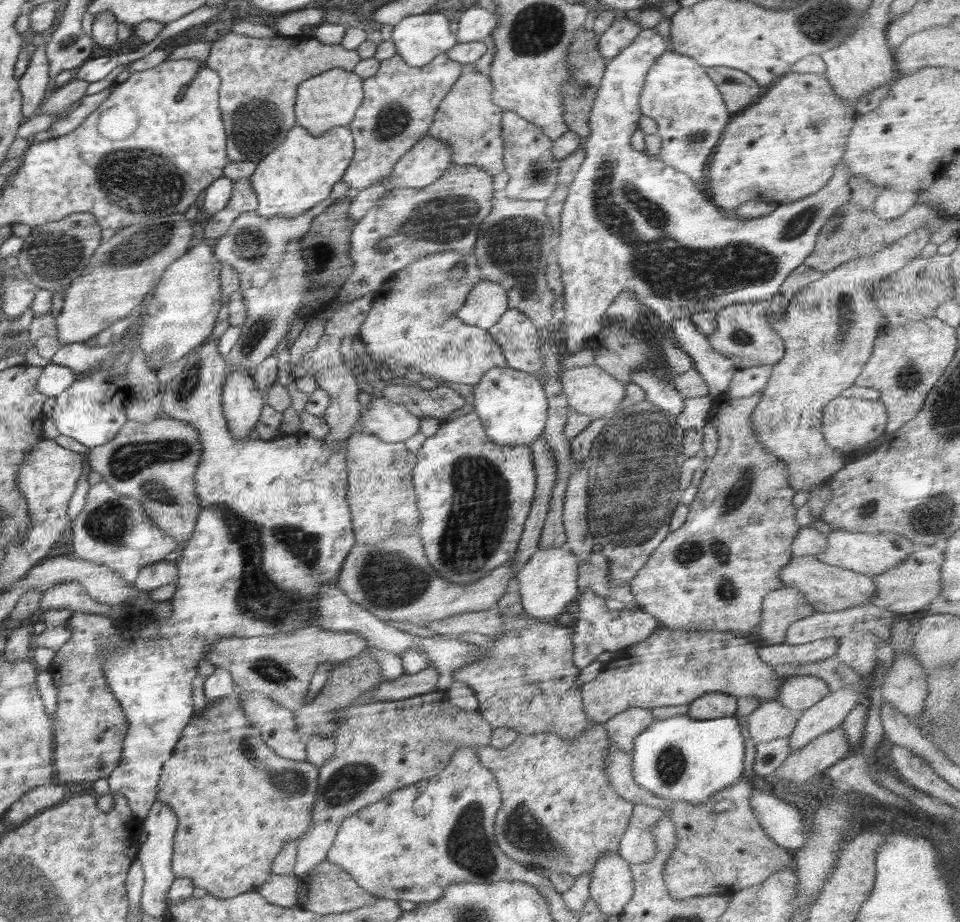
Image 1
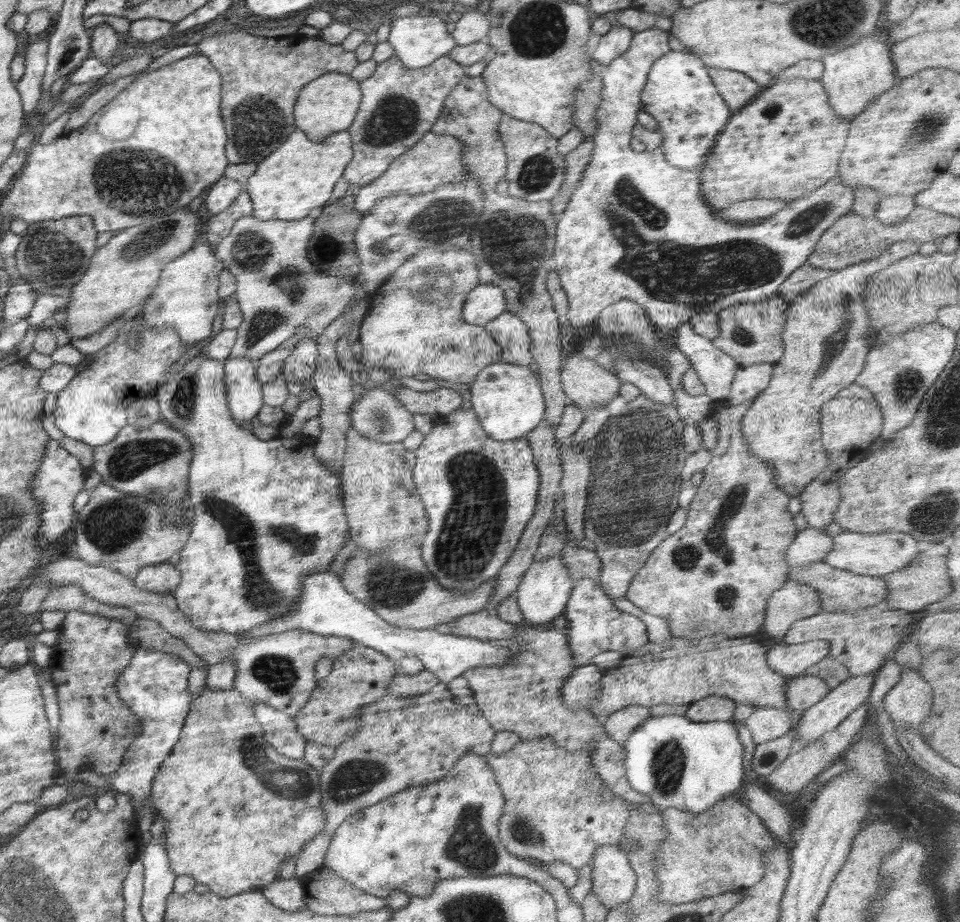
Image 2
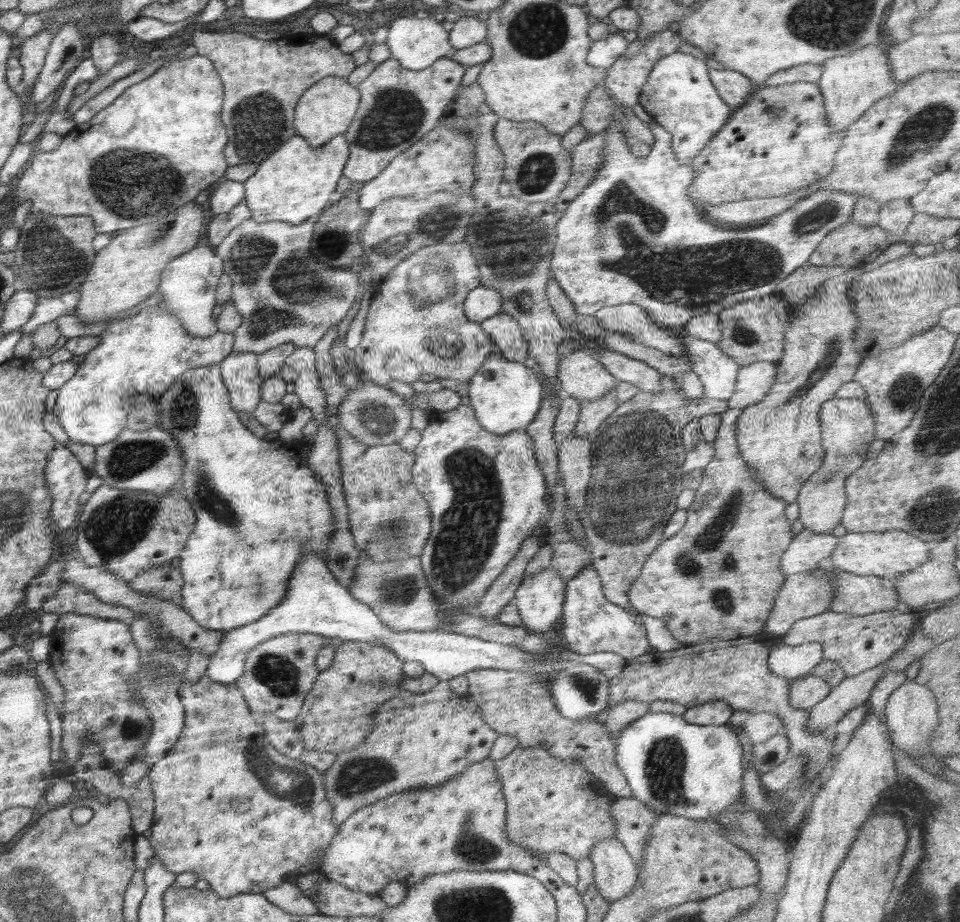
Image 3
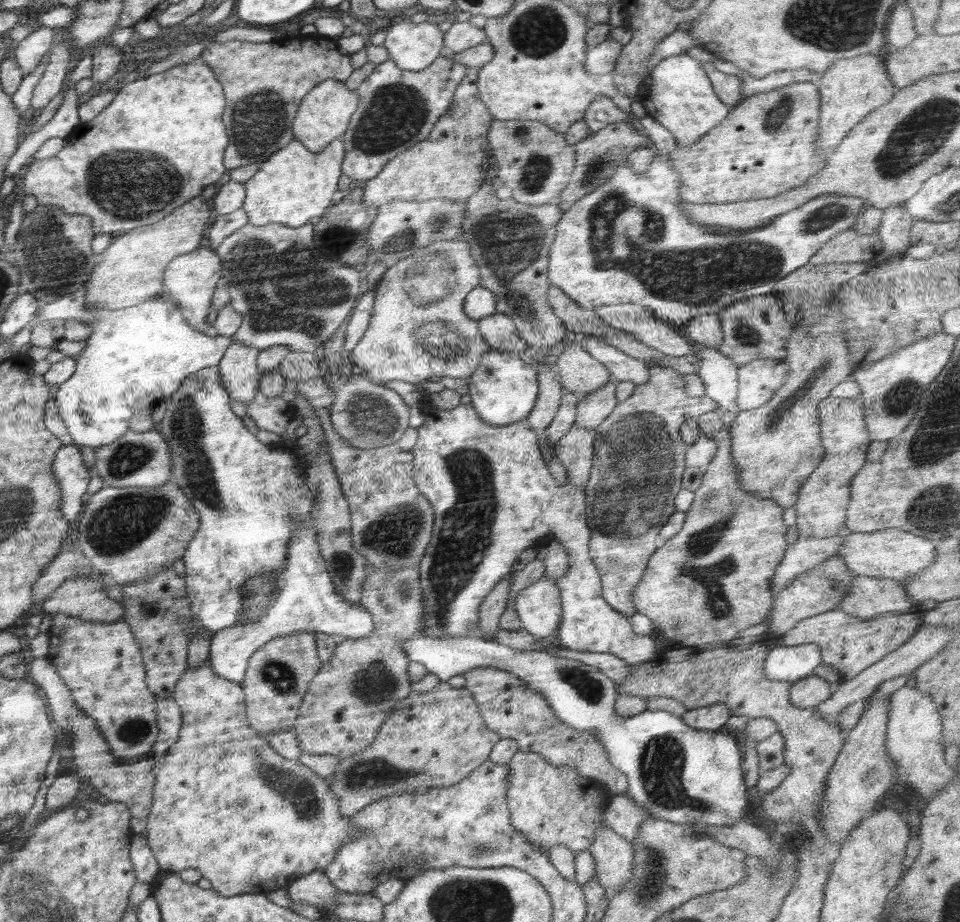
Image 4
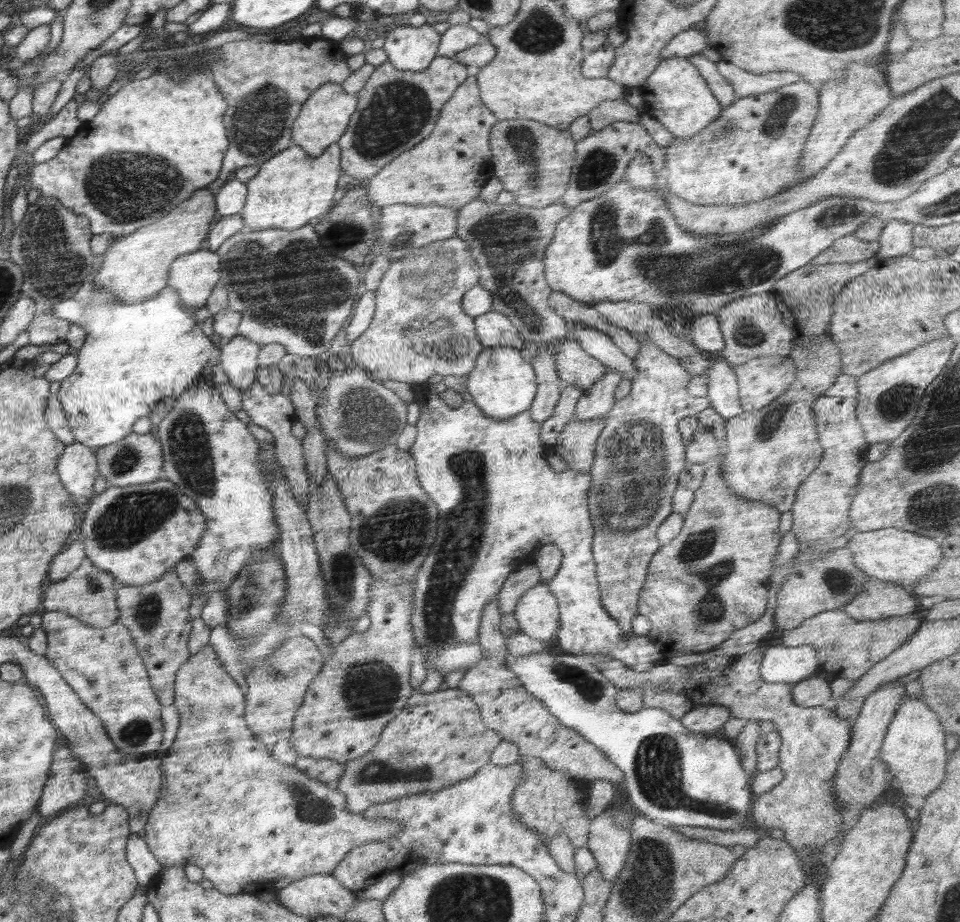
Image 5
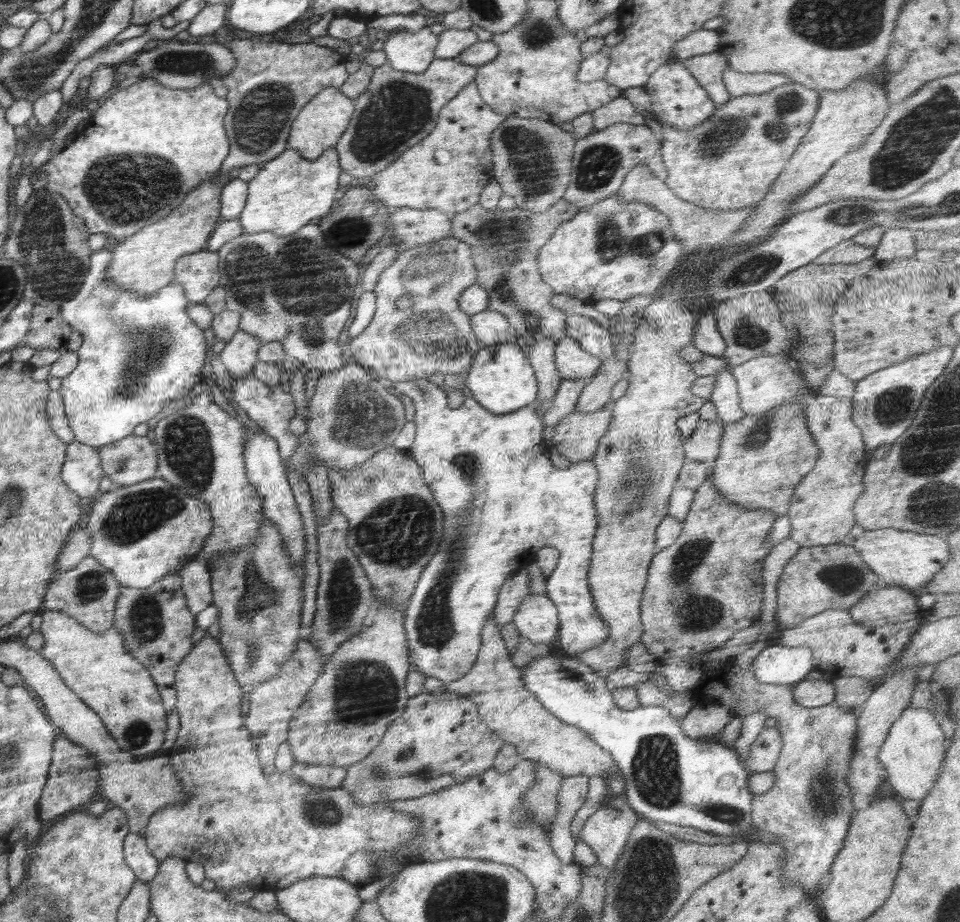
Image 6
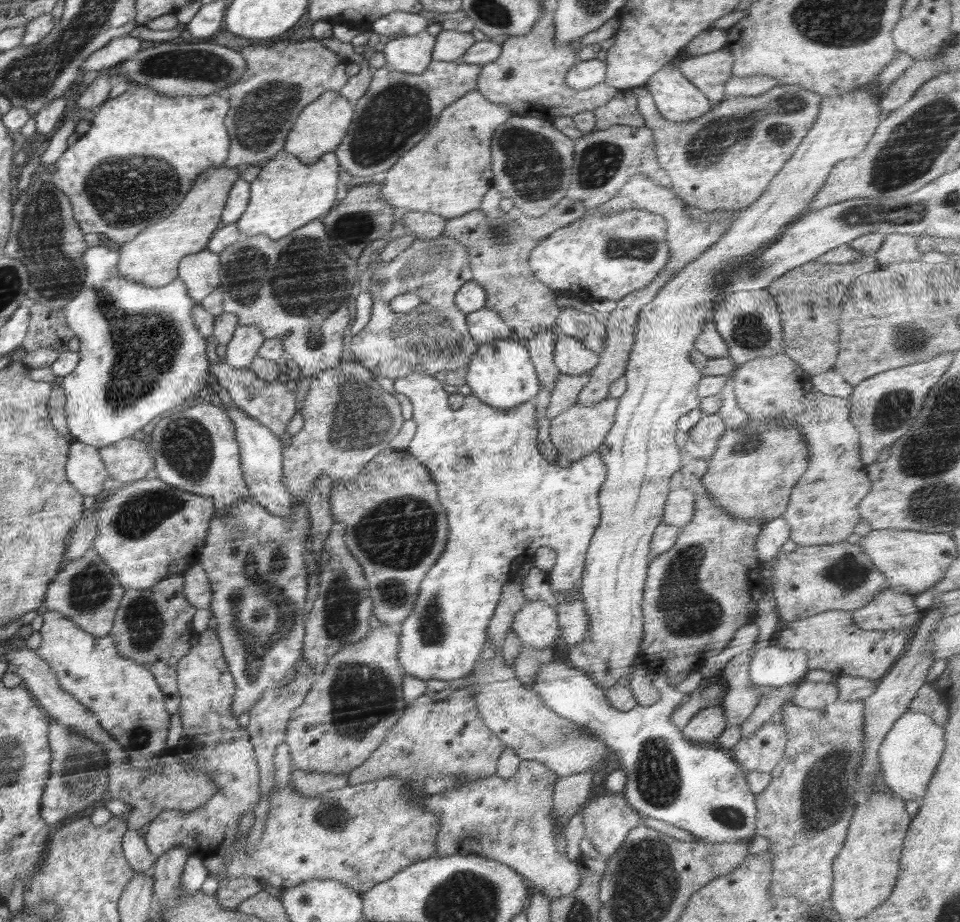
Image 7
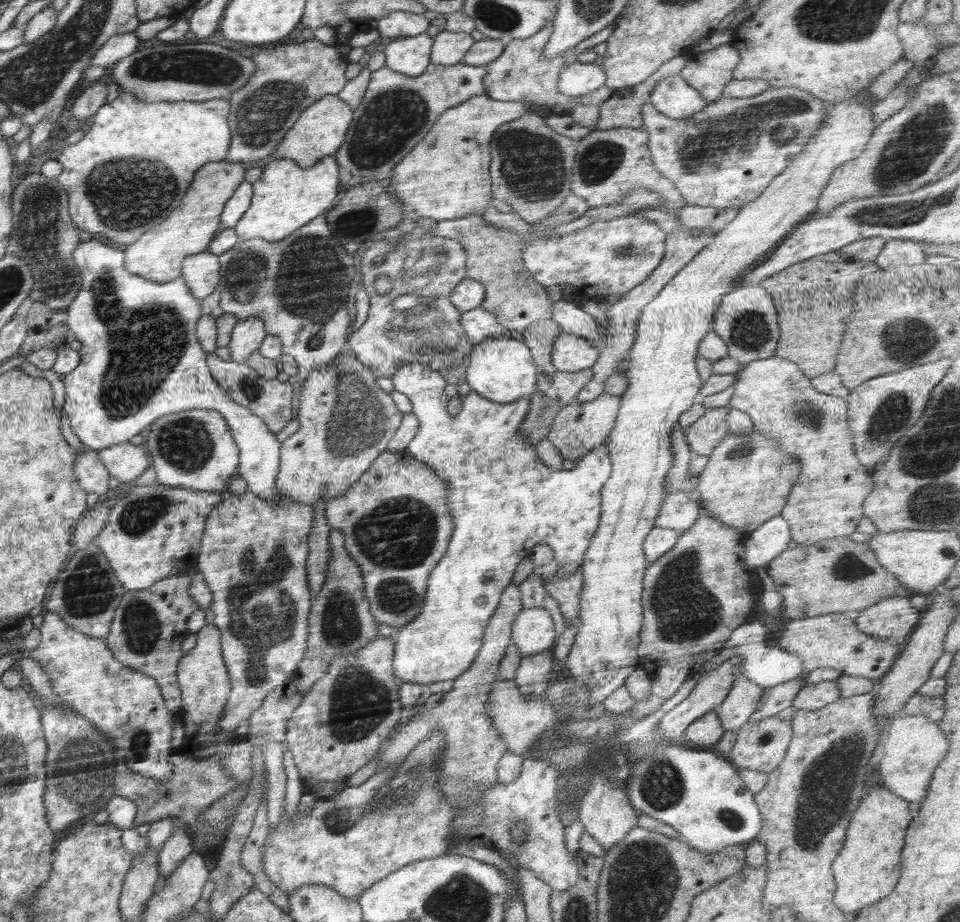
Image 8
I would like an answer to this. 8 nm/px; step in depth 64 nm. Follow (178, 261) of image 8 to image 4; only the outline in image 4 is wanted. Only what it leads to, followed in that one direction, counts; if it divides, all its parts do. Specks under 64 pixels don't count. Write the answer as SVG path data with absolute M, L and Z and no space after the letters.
M202 195L195 196L162 220L113 237L112 244L98 255L98 263L84 284L86 306L118 310L142 304L163 290L163 274L170 261L200 247L210 208Z

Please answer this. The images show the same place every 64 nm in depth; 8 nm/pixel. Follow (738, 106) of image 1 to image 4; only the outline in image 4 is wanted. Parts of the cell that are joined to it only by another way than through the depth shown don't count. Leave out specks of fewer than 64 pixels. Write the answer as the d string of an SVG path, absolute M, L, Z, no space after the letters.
M700 61L700 63L714 88L714 93L716 93L723 104L732 108L745 99L742 97L742 88L744 88L742 79L738 79L738 76L728 75L715 70L712 63L706 61Z

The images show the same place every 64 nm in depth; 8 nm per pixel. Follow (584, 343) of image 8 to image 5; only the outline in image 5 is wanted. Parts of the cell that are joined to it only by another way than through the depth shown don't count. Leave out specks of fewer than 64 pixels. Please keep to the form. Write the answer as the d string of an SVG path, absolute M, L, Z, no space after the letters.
M568 337L557 344L555 367L564 385L589 389L607 371L605 364L588 355L579 342Z

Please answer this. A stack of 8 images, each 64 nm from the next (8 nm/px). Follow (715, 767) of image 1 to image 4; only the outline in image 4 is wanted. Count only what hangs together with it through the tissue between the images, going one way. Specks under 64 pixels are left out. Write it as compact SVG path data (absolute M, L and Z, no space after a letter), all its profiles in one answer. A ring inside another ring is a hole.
M298 525L287 544L288 556L282 574L278 576L278 596L264 617L246 625L230 626L216 630L211 636L209 658L215 675L235 683L245 680L247 661L263 644L292 633L324 633L342 640L364 638L374 632L374 618L360 603L340 597L332 586L325 561L320 555L315 530ZM421 633L414 638L407 638L403 642L403 649L405 650L407 660L409 662L419 662L426 667L428 673L435 674L440 678L441 681L447 681L449 678L452 678L456 675L464 675L468 673L469 670L477 669L481 666L499 668L500 670L507 670L508 672L514 673L518 678L526 681L528 688L538 691L538 693L546 697L546 701L549 702L550 708L553 710L553 713L566 724L586 732L587 730L595 730L595 738L602 743L606 754L608 755L610 764L615 766L618 770L621 770L627 778L628 781L628 790L627 795L632 797L640 806L643 806L648 812L649 816L652 816L653 819L663 818L664 820L669 820L670 822L675 822L676 824L701 824L702 826L730 826L734 825L738 820L745 818L749 811L752 808L748 803L748 794L747 786L745 781L745 774L743 773L741 764L743 755L741 753L741 747L739 743L739 736L728 733L725 731L719 730L704 730L688 726L683 722L681 717L674 716L670 712L665 710L650 710L646 709L640 714L631 716L631 717L621 717L616 714L614 705L616 702L616 683L613 682L611 678L608 678L602 671L599 671L595 666L587 665L586 663L567 659L560 658L554 655L551 655L548 651L544 650L534 650L534 651L520 651L514 650L509 646L500 644L494 640L484 640L480 636L459 636L458 638L430 638Z

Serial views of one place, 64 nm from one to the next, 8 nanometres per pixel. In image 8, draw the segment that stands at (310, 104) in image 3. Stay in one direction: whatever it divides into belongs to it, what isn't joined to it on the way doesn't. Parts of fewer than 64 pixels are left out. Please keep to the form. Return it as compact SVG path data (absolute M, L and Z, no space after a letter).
M330 94L320 98L314 105L306 108L284 136L275 158L291 158L298 166L306 169L314 166L325 156L334 156L344 143L348 127L353 120L352 108L337 95Z

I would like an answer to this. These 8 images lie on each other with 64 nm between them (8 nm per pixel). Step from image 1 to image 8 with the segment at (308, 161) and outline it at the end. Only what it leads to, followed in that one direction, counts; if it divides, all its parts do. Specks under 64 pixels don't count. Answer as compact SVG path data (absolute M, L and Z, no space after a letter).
M325 156L306 169L295 164L291 158L274 158L263 168L262 176L252 183L250 207L233 226L239 240L258 237L268 242L278 242L325 214L334 206L338 194L338 167L339 161L333 156Z

